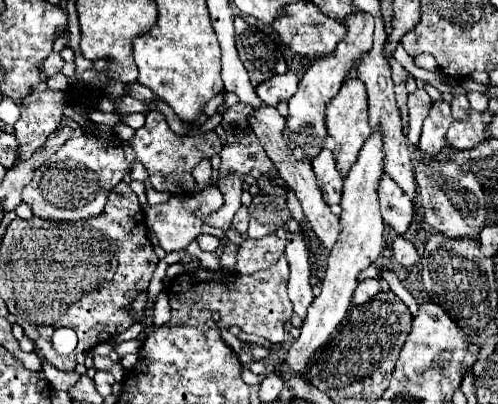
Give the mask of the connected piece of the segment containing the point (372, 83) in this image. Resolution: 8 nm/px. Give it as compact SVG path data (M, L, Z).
M373 47L361 61L357 67L357 77L365 83L367 87L367 95L369 95L369 123L373 131L379 131L383 135L383 145L385 145L385 169L387 175L391 175L391 179L411 197L411 201L415 203L417 197L417 185L413 179L413 161L411 161L411 153L409 153L409 139L403 133L403 125L401 125L401 115L395 103L395 93L393 93L393 81L391 81L391 67L383 55L383 47Z

